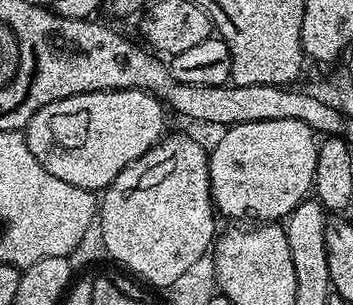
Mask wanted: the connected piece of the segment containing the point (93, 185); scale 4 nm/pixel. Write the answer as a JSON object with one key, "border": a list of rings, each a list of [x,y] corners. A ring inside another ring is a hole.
{"border":[[[95,91],[42,105],[22,134],[30,153],[54,177],[93,193],[103,192],[114,177],[165,138],[165,104],[148,91]]]}

